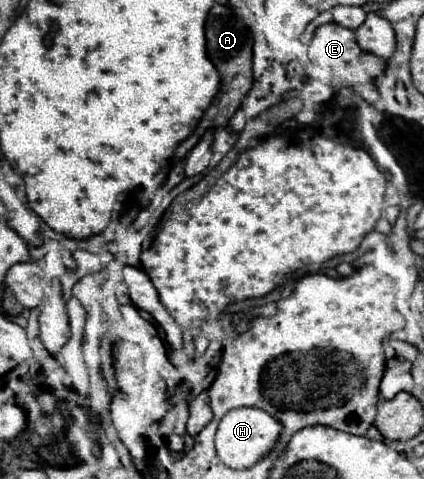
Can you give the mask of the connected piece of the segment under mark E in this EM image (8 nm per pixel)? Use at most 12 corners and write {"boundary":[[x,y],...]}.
{"boundary":[[335,22],[315,30],[309,60],[335,88],[383,70],[355,34]]}

